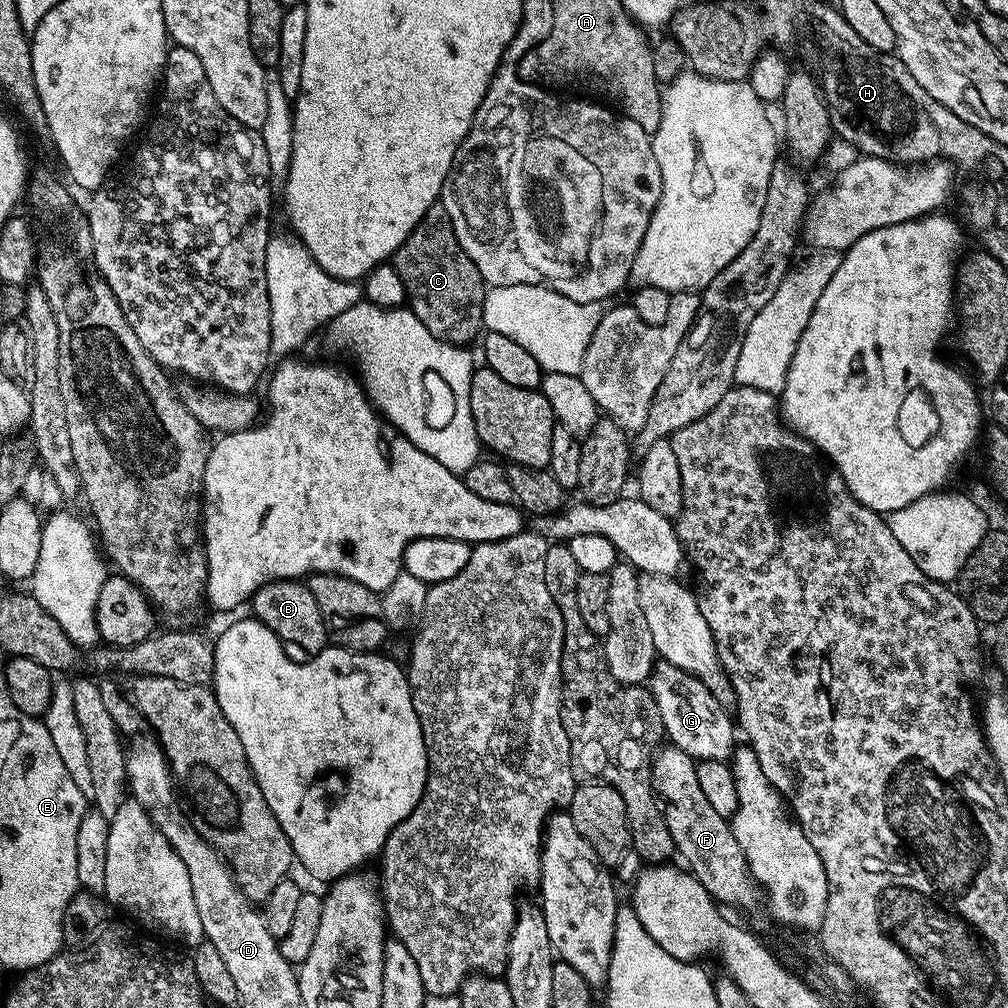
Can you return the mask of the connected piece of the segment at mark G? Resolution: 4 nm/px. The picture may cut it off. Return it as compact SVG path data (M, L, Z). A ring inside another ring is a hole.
M660 662L653 668L646 684L654 702L658 702L658 714L662 714L664 734L671 747L682 749L697 762L727 761L731 757L738 744L738 728L733 713L720 704L714 694L710 694L710 690L698 677L683 672L673 664Z

